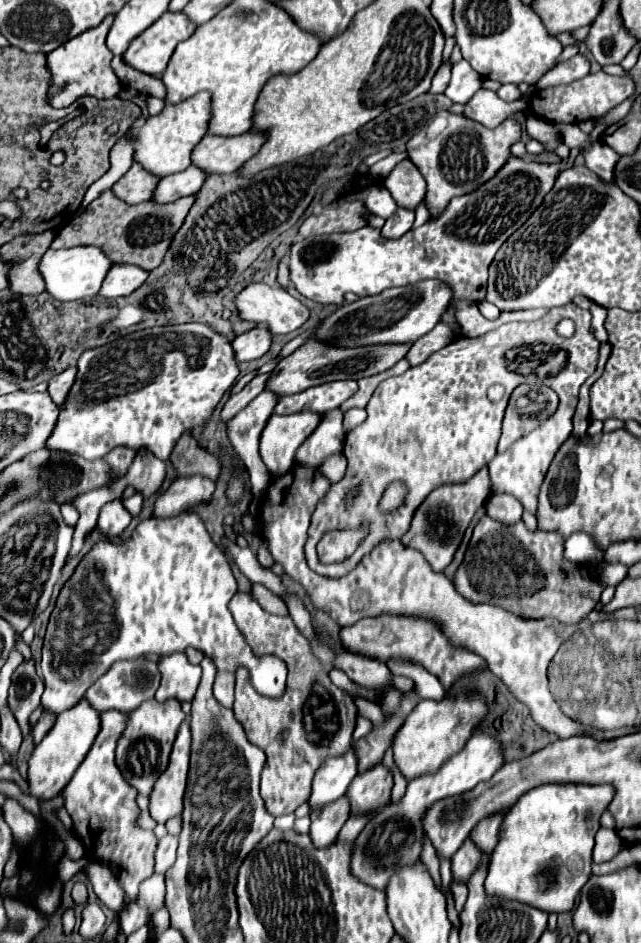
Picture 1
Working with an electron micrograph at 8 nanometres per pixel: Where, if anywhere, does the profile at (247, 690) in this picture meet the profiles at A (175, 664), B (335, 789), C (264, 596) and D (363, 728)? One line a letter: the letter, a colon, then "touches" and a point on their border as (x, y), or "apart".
A: apart
B: touches (320, 765)
C: touches (264, 608)
D: touches (354, 728)

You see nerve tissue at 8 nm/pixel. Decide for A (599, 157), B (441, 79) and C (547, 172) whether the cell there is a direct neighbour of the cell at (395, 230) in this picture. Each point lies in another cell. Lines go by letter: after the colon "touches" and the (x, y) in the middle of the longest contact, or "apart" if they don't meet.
A: apart
B: apart
C: touches (391, 239)

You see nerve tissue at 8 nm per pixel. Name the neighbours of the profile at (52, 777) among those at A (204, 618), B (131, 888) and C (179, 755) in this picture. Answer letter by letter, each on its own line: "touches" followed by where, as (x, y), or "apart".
A: touches (71, 707)
B: touches (86, 754)
C: apart

